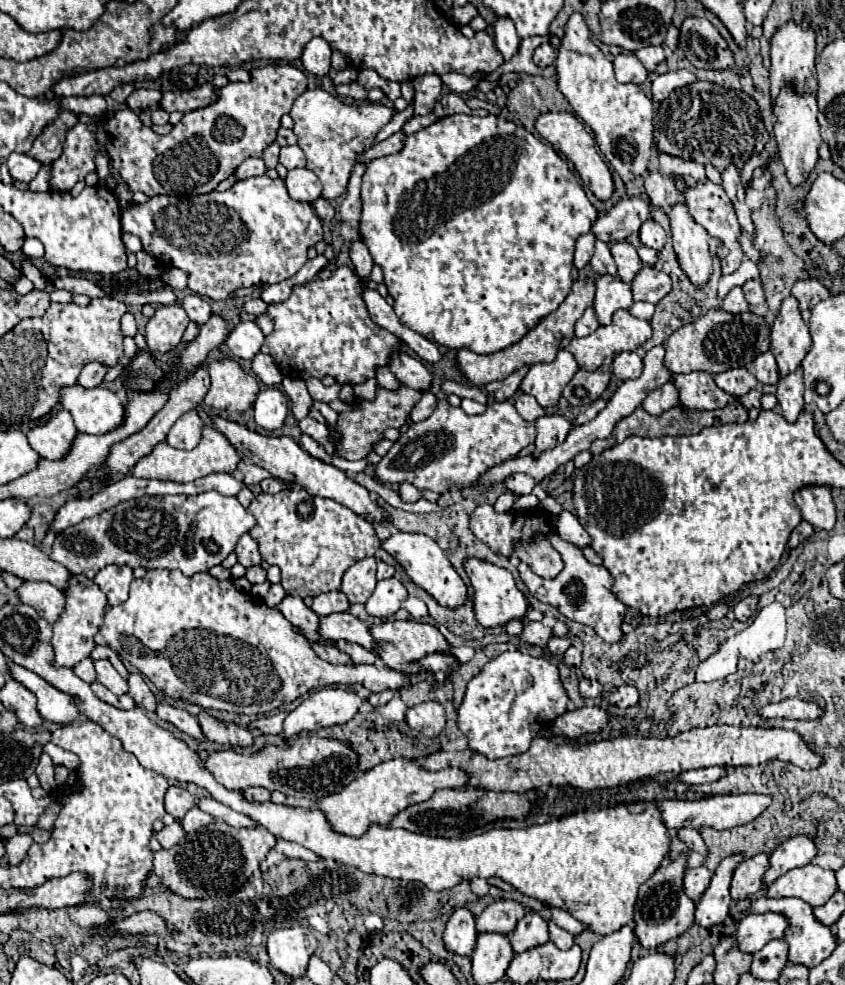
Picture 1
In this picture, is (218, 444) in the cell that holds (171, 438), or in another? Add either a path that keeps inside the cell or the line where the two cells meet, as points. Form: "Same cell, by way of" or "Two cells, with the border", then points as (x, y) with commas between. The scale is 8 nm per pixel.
Two cells, with the border (165, 442), (173, 448), (181, 450), (192, 450), (198, 446), (202, 438), (204, 421), (201, 415), (198, 414), (198, 411), (194, 410)

